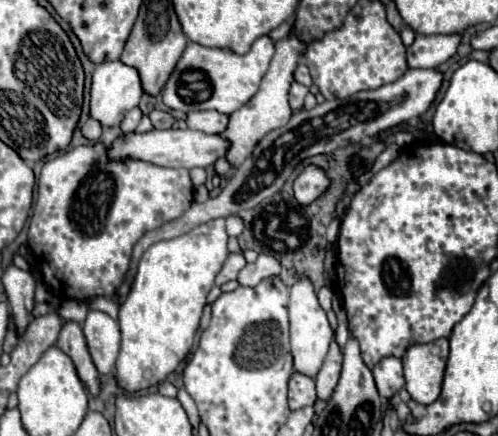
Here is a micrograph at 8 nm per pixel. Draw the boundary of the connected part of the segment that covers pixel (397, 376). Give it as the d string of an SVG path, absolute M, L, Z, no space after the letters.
M393 356L379 360L379 364L375 364L375 368L373 368L373 376L375 376L377 390L383 398L391 398L405 386L401 360L393 358Z

